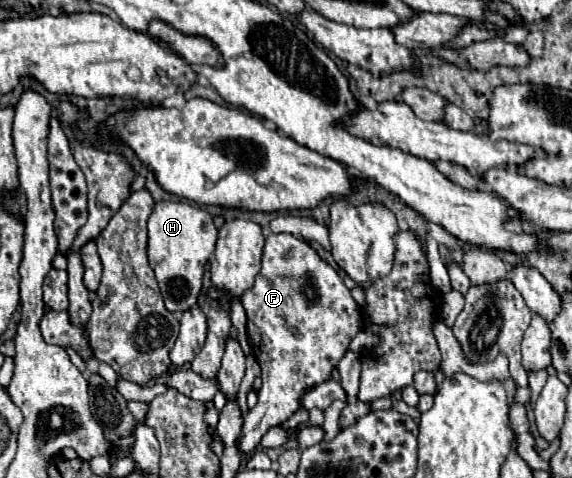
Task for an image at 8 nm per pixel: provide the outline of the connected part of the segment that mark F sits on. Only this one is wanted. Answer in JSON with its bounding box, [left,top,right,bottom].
[239,233,363,453]

